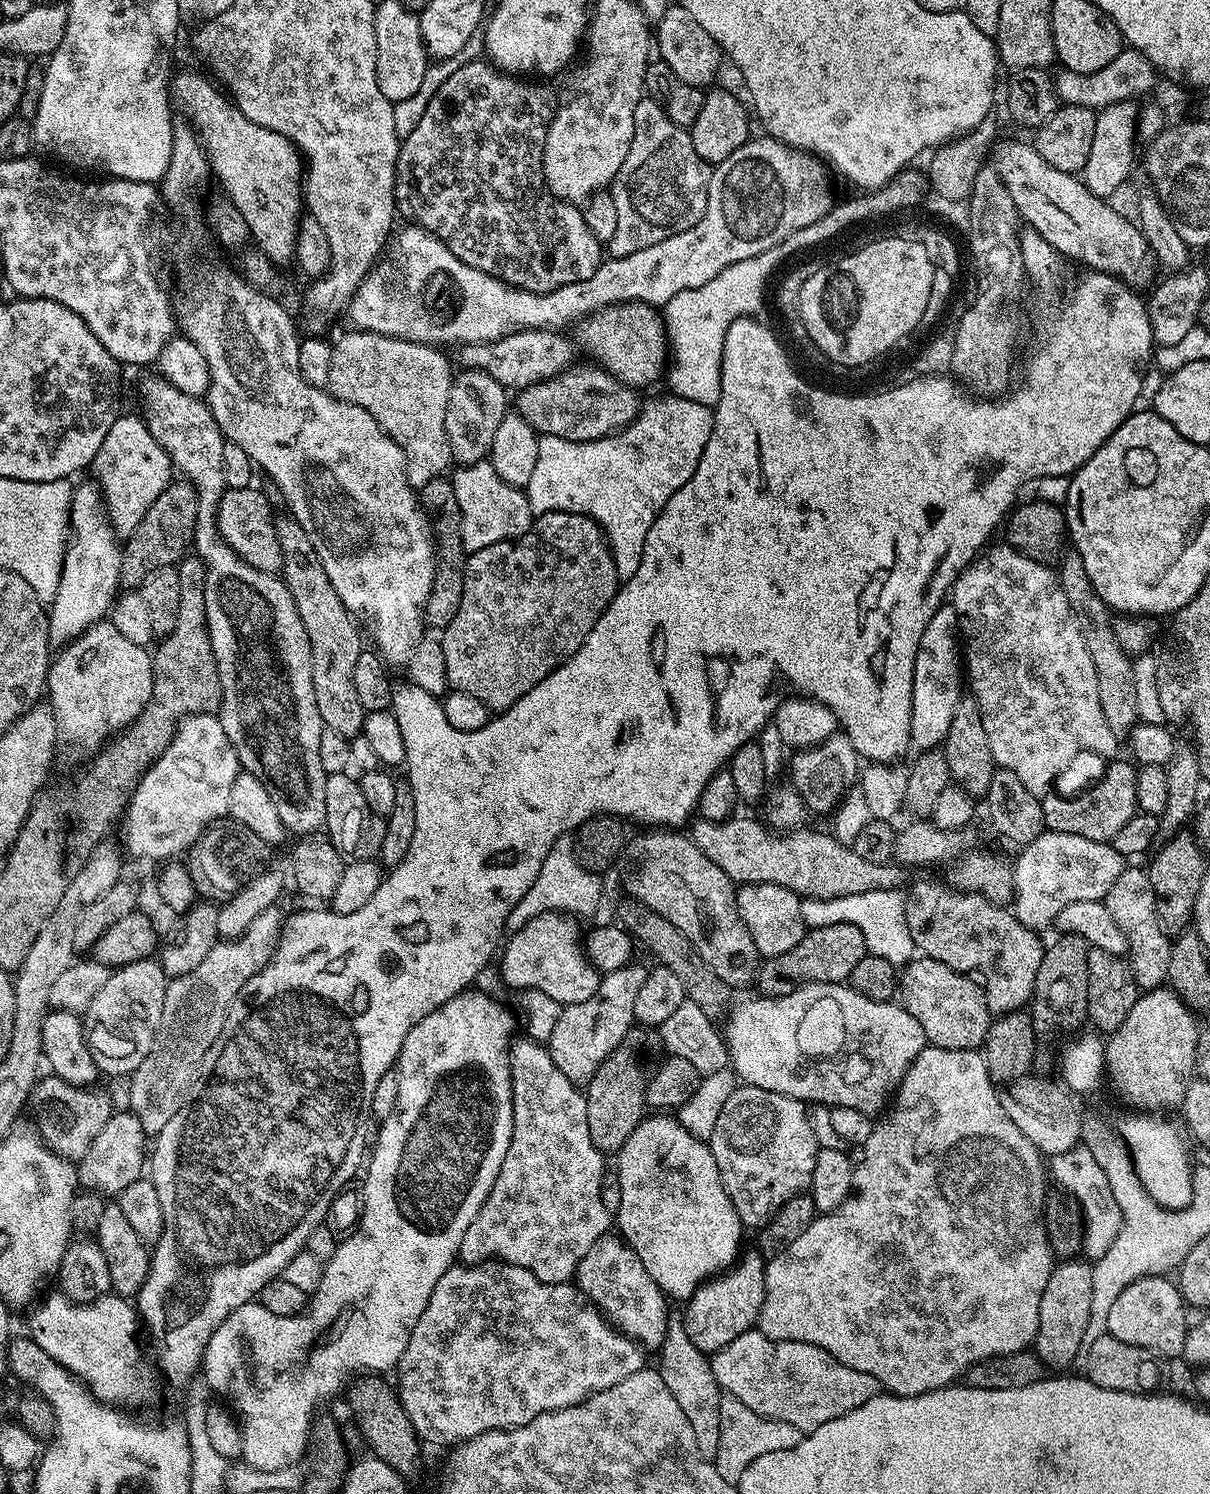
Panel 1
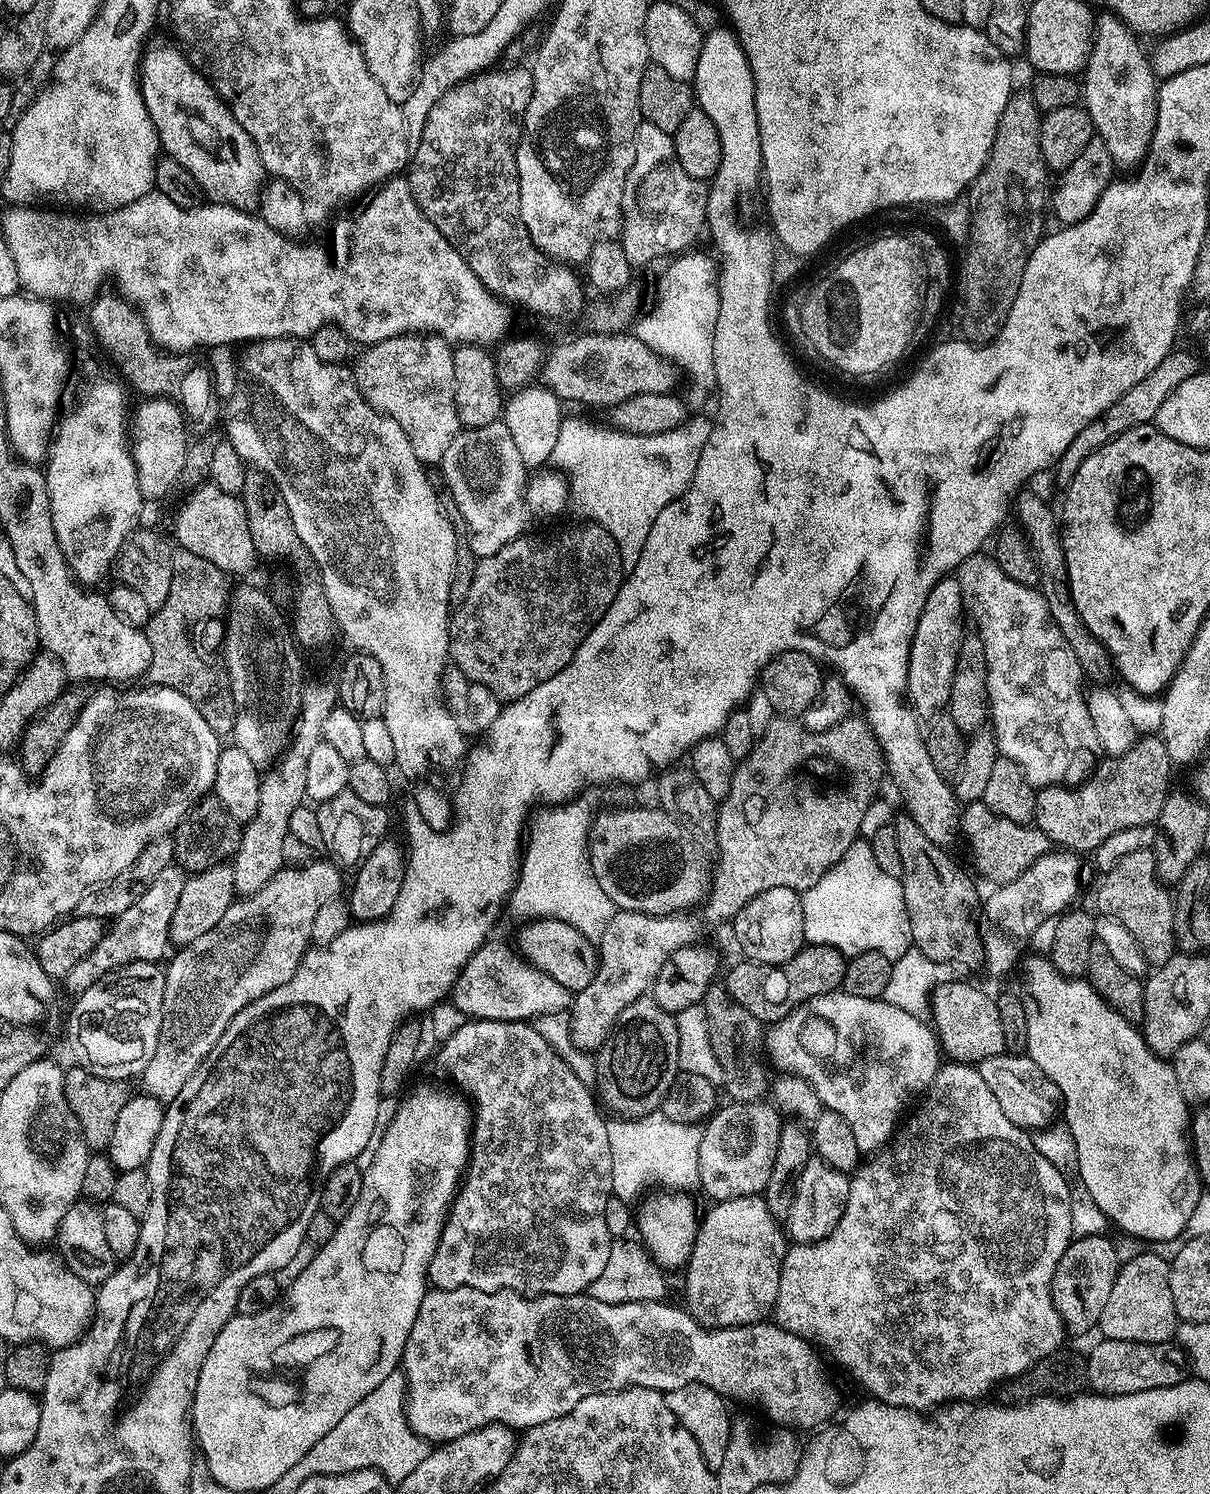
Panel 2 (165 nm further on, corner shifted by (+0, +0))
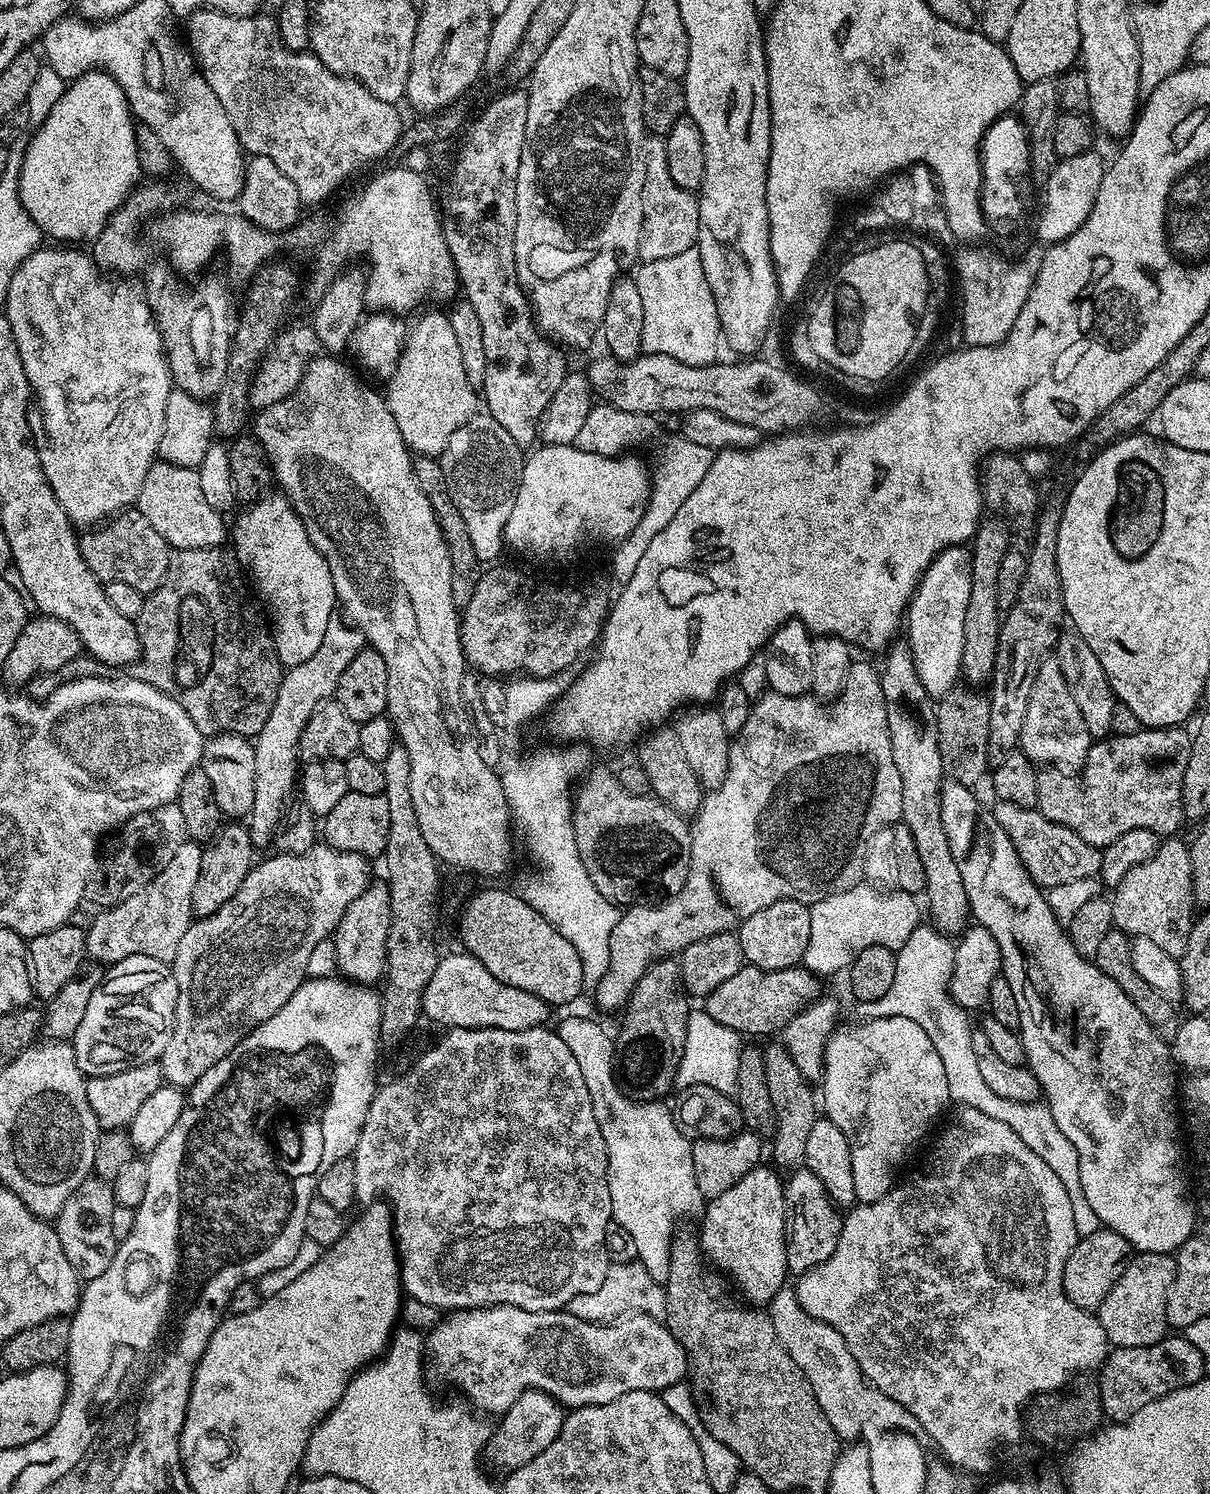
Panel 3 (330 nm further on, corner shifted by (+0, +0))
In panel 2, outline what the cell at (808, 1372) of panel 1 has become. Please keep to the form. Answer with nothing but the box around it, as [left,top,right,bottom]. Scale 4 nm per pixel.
[402,1288,841,1442]

